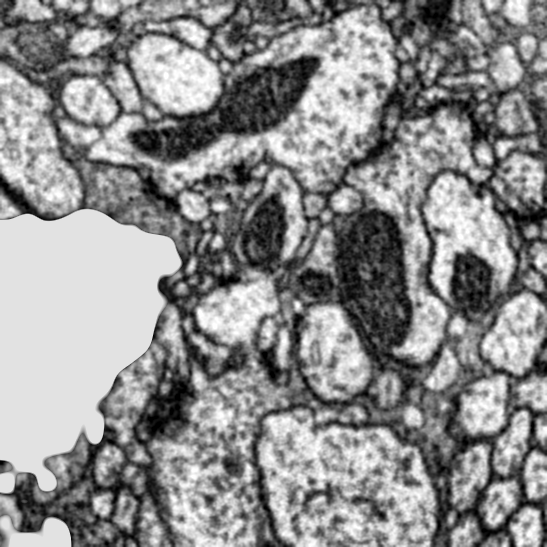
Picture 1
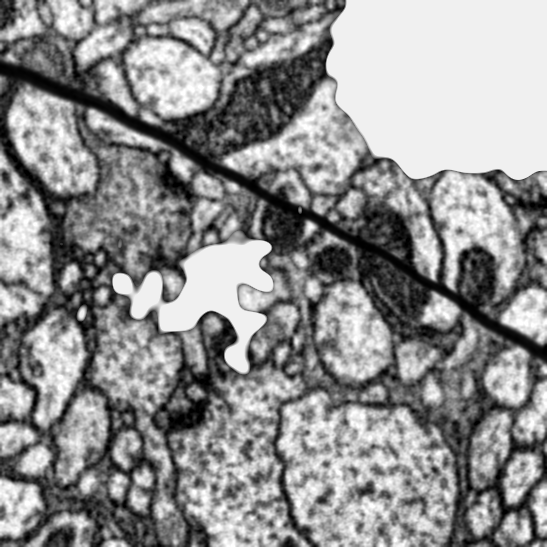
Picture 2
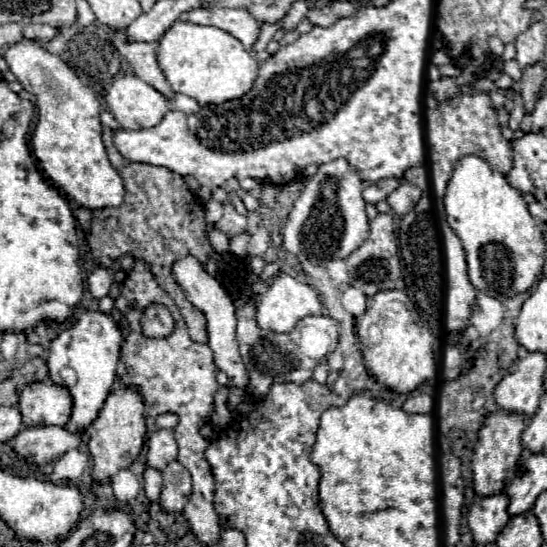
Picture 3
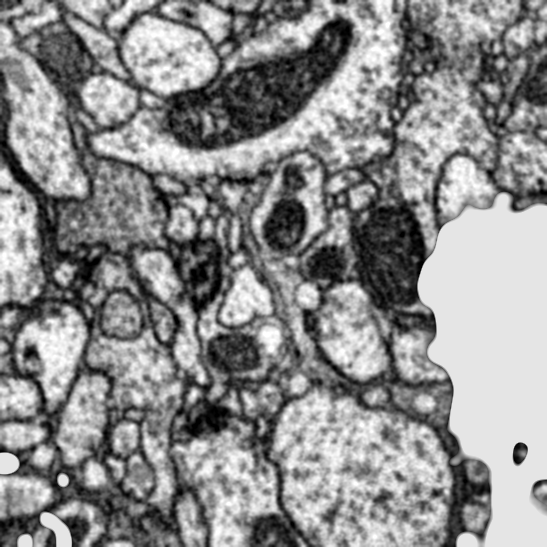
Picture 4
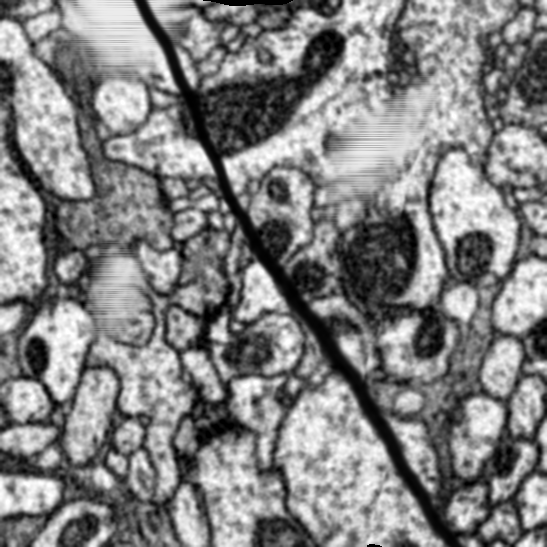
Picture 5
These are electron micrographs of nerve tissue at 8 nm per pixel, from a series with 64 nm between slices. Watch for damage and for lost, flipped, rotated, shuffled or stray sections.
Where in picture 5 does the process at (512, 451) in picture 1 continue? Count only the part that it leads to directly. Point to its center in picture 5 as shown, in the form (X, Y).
(526, 408)

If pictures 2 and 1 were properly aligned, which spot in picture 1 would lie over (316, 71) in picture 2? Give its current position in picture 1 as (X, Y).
(310, 72)

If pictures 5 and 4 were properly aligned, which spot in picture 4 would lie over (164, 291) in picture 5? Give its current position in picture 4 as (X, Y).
(155, 289)

